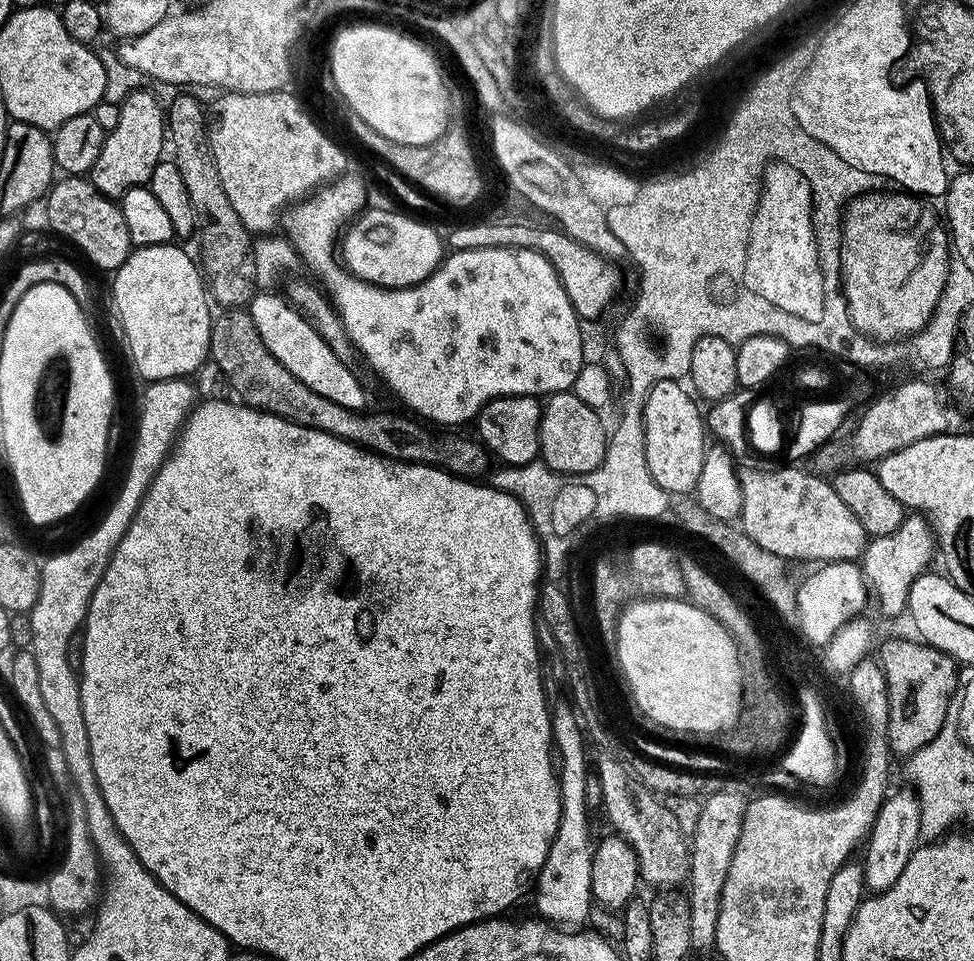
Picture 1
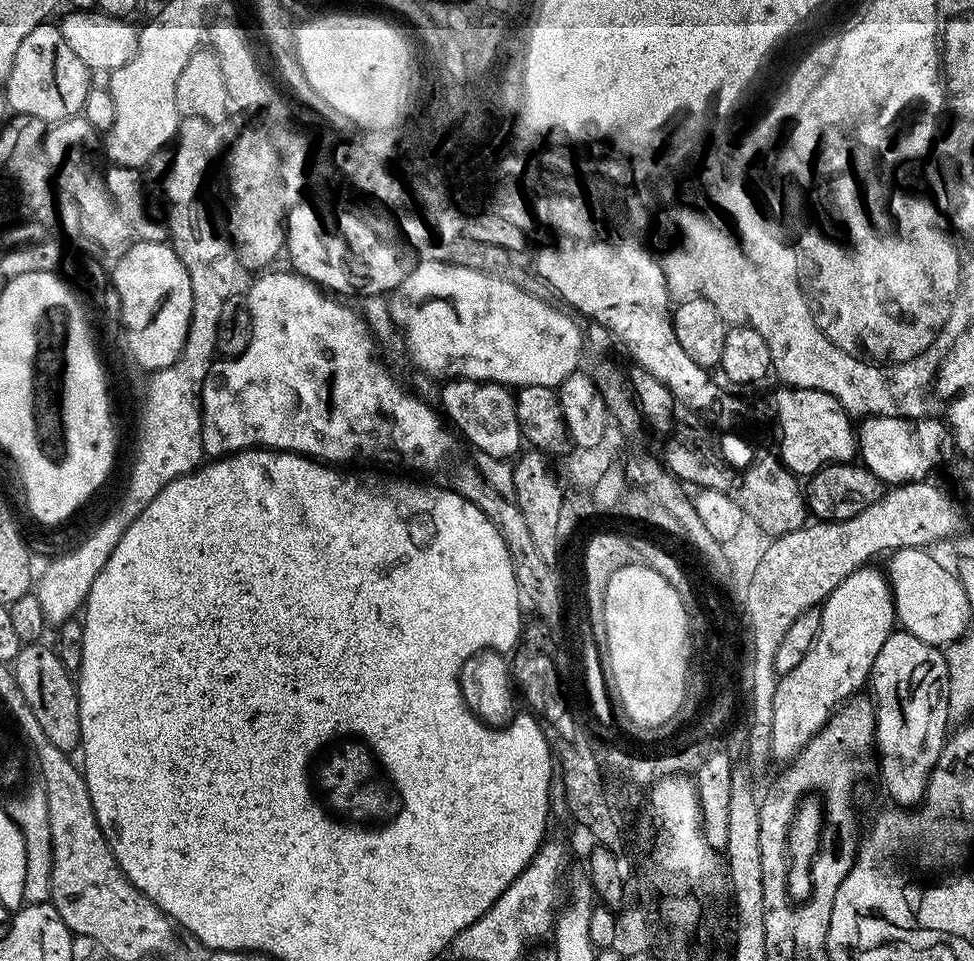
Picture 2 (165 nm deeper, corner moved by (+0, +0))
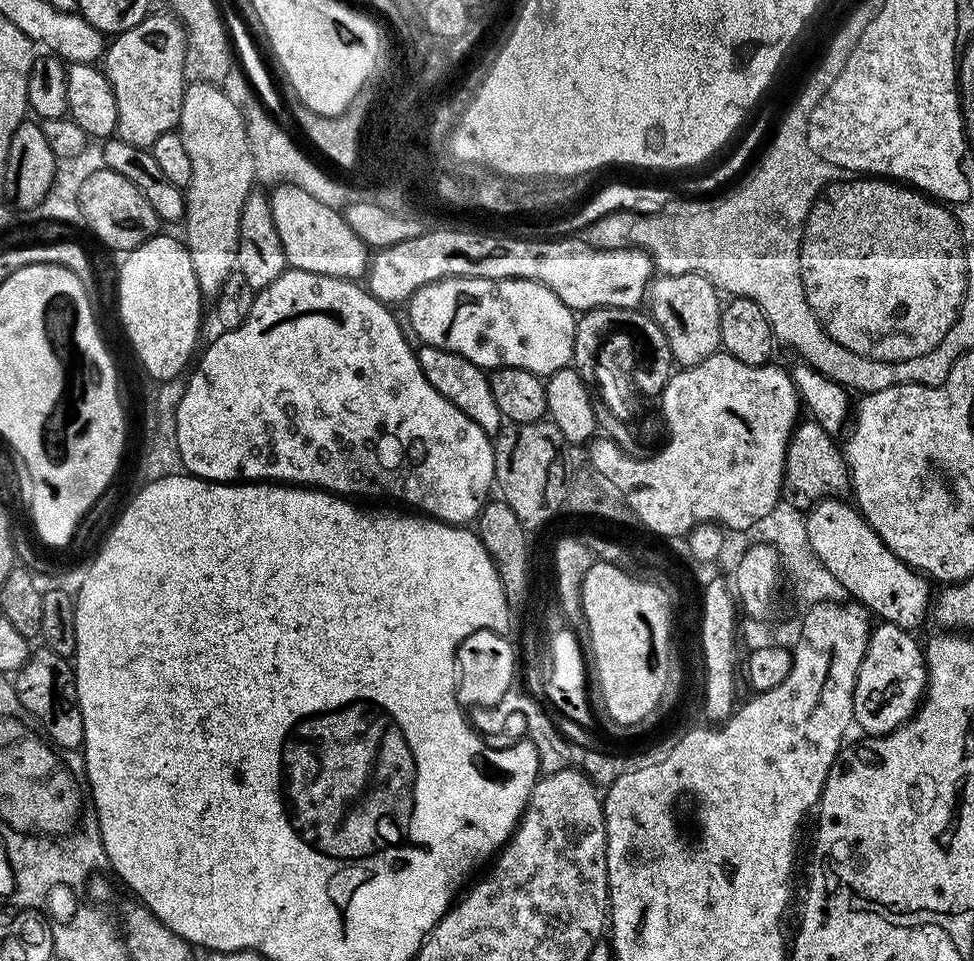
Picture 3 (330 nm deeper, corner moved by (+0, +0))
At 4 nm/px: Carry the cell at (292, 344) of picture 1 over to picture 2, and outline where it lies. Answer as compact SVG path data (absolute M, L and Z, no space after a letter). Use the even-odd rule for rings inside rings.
M264 270L255 277L256 280L246 291L248 309L252 319L252 337L241 356L217 359L200 395L200 413L202 414L202 446L205 457L223 458L234 452L246 452L250 448L271 448L273 452L296 452L300 456L310 456L333 466L348 466L351 460L373 460L376 464L397 464L400 468L413 468L416 472L432 472L452 452L453 429L443 419L436 417L437 409L424 400L420 400L411 391L406 390L392 377L393 369L382 359L378 343L372 336L367 322L355 307L347 308L335 295L329 294L319 284L306 279L295 270L276 272ZM240 408L248 420L256 424L240 424Z

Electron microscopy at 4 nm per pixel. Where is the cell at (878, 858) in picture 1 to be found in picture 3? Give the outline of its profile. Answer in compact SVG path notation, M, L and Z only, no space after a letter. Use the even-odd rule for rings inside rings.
M880 622L872 629L868 637L866 654L862 658L862 666L858 670L858 678L854 686L854 710L852 719L855 727L868 736L884 736L902 727L909 718L916 715L920 701L924 699L924 689L928 687L928 664L924 660L924 649L921 641L916 641L911 631L900 628L897 624Z

